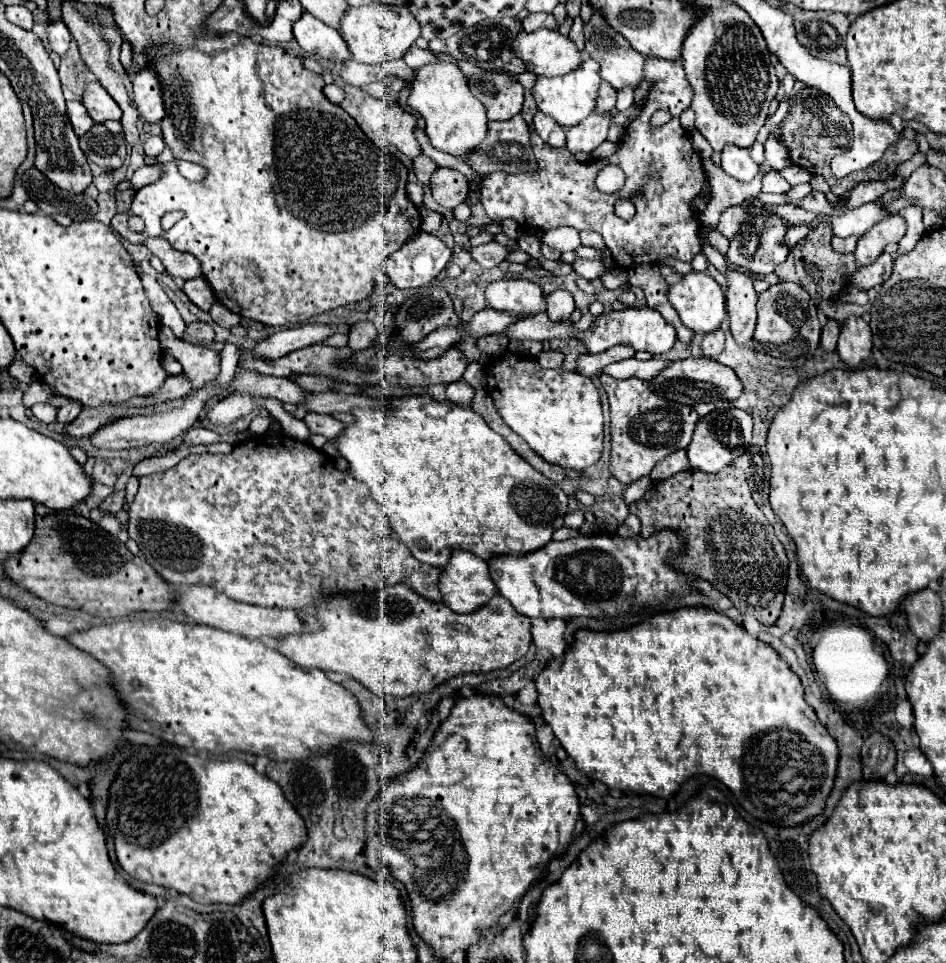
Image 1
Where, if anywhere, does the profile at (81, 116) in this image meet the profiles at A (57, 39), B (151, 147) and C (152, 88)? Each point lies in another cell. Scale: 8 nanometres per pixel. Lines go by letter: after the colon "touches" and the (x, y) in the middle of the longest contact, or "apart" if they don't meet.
A: apart
B: apart
C: apart

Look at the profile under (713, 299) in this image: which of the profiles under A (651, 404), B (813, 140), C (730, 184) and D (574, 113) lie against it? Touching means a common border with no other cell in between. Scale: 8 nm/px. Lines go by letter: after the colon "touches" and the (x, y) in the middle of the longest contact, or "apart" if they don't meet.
A: apart
B: apart
C: apart
D: apart

